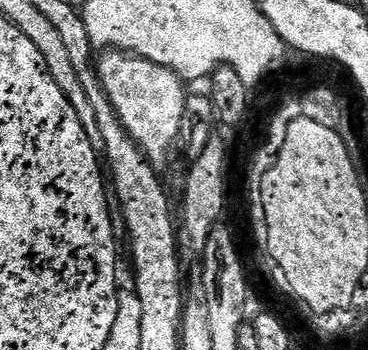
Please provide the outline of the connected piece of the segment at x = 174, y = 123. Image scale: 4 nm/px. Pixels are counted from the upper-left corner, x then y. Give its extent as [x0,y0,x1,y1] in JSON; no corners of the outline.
[95,49,189,169]

